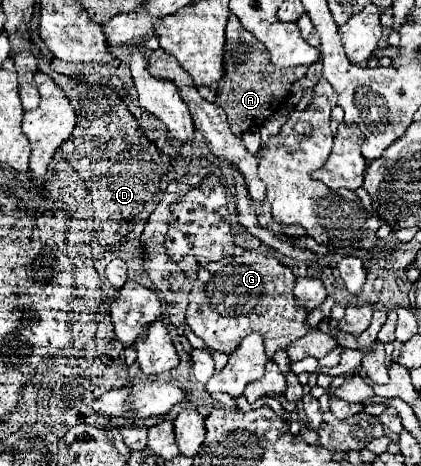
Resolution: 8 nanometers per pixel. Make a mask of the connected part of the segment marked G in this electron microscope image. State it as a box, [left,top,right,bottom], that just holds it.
[186,251,308,359]

